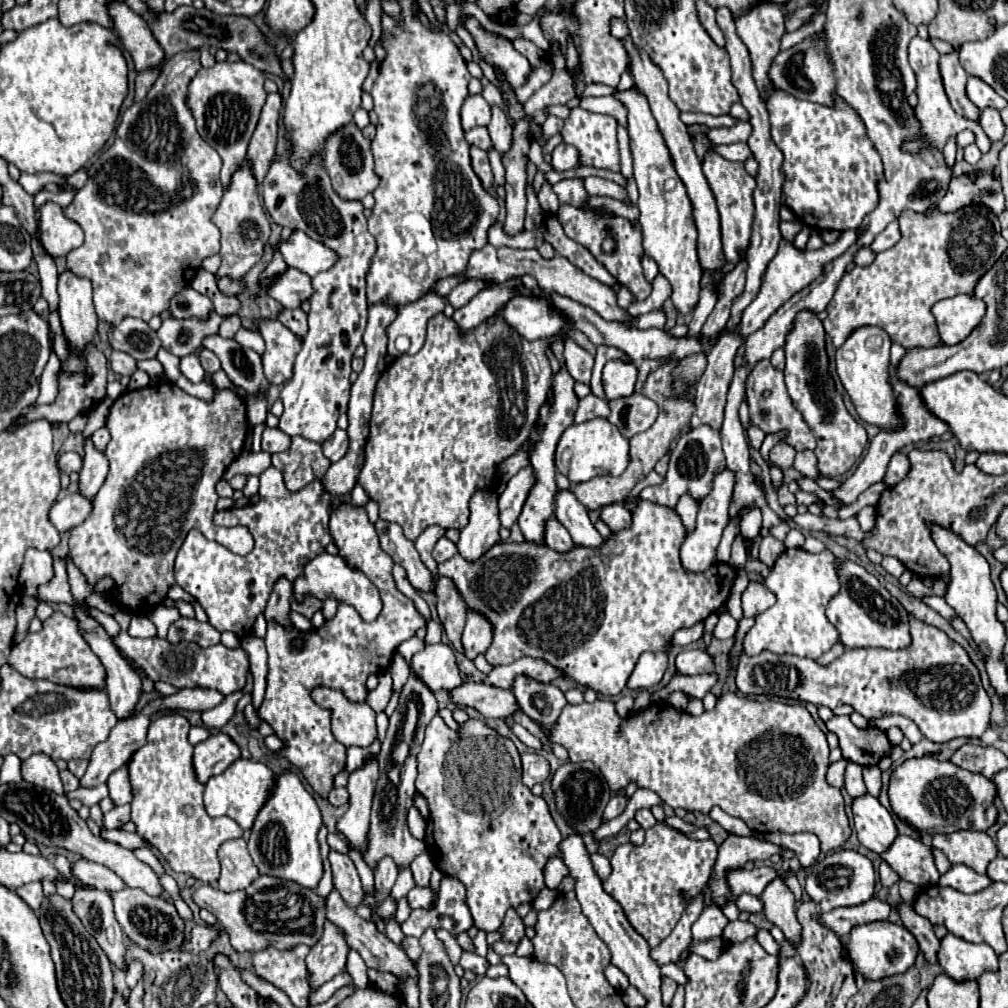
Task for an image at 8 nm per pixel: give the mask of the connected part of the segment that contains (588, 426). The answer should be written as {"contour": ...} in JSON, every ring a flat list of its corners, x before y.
{"contour":[[594,418,566,428,556,448,556,470,574,484,588,482,594,476,620,476,630,462,628,452,630,440,622,436,606,418]]}

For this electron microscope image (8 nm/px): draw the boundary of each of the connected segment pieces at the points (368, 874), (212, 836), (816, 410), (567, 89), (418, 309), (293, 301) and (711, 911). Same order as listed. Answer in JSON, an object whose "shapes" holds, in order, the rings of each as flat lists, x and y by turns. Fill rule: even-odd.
{"shapes":[[[348,852,350,854,350,858,356,862,356,868,358,868,358,874,360,874,360,878,362,878,362,886,364,886,364,890,366,892,370,892,372,888,374,888,374,872,372,872,372,868,360,858,360,854,358,852]],[[178,712,158,716,148,728,148,742,128,762,132,784,132,822,172,866,174,872,186,872,200,882,216,882,220,876,218,848,222,842,242,838,244,830,228,816,212,818,204,810,204,784,194,776,192,752,188,742,190,722]],[[798,312,794,318,792,330,784,342,786,352,786,368,784,382,788,396,810,426,816,436,816,456,818,456,818,472,824,476,840,476,850,470,850,466,862,456,862,450,868,444,866,430,858,424,844,406,842,394,834,386,834,378,828,370,828,354,826,354,826,332,822,322,814,312]],[[558,44,548,48,548,52,552,54,550,60,554,64,554,74,552,74,550,82,544,84,540,90,536,90,530,96,530,100,524,104,524,112,530,114,536,120,536,124,540,124,540,126,546,120,546,106,558,104,558,102,568,102,570,98,576,96,574,82,572,82,572,78,564,70,564,66,566,66,564,52,560,50]],[[434,294,432,300,414,300,410,304,404,304,402,310,398,312,396,320,386,328,386,336,388,336,388,354,392,358,398,358,400,352,396,350,394,342,398,336,406,336,410,338,412,346,410,346,410,354,416,354,422,344,424,344,424,336,426,336,426,322,444,310,446,298]],[[288,268,268,288,268,296,278,300,284,308,300,308,300,304,304,300,310,300,312,294,314,294,314,288,310,284,310,276,296,268]],[[714,904,706,906,702,916,694,922,692,926,692,934,694,934,694,940,710,940,710,938,716,938,722,934,724,926,728,924,726,916,722,914,720,908,714,908]]]}

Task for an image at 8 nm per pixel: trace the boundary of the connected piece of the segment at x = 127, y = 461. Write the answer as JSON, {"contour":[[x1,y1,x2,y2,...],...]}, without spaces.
{"contour":[[162,382,122,394,112,404,106,426,112,434,112,440,106,448,110,472,94,498,90,518,72,530,68,540,70,558,86,576,90,586,96,586,102,578,112,578,114,588,110,590,110,600,114,604,122,606,124,610,150,610,156,608,156,604,162,604,168,598,168,590,176,584,174,558,192,528,200,530,208,540,224,544,234,554,244,556,252,552,254,540,248,530,226,530,212,524,218,500,216,484,230,462,242,452,248,432,246,404,236,392,214,386,214,396,206,402,186,394,172,382]]}

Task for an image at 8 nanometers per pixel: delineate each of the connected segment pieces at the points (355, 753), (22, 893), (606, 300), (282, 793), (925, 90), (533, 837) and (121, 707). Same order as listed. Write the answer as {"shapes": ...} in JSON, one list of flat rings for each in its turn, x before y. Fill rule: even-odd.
{"shapes":[[[348,748,348,762,346,762,346,770,354,772,354,768,360,768,364,764,364,748]],[[32,882,32,884,24,884,16,890,16,894,32,908,32,910,38,910,42,900,44,900,44,894,42,894,42,882]],[[486,244,482,250,478,250,480,254,474,254,474,258,470,260,468,268,464,270,464,278,470,278,470,276,482,276,482,280,488,280,488,282,496,282,496,284,502,284,504,280,512,278,512,276,524,276,524,274,532,274,536,280,538,280,538,286,544,290,544,292,556,292,560,296,566,296,578,304,584,304,588,308,592,308,598,316,602,316,604,320,612,320,612,322,620,322,622,326,628,326,628,328,634,328,634,316,628,314,628,310,620,308,618,302,616,302,616,292,586,276,580,268,576,268,574,264,570,264,564,256,554,256,554,258,544,258,536,248,530,248,530,250,520,250,520,248,508,248,508,246,502,246,502,248,494,248,492,244],[488,264,492,264,492,278,486,278,488,274]],[[290,772,276,778,272,796,260,810,248,840,248,850,258,872,316,890,324,874,320,844,318,844,320,826,322,826,320,808,316,800,306,792,300,778]],[[914,36,908,46,908,60,910,66,912,66,912,70,916,72,916,80,918,80,918,88,916,88,918,106,914,108,914,112,916,112,916,118,922,122,922,136,924,136,924,140,906,142,906,144,904,144,904,150,908,150,910,154,916,154,916,152,920,152,922,148,930,148,930,146,942,150,944,144,946,144,946,140,948,140,952,134,958,134,958,132,970,128,970,130,974,130,974,134,976,134,976,145,981,152,988,152,992,142,990,138,984,134,984,130,980,128,980,124,976,124,976,122,972,122,972,120,966,120,964,116,958,116,958,114,952,110,950,100,948,100,948,96,946,96,946,92,944,92,944,88,942,88,942,76,940,76,940,72,938,72,940,54,938,54,938,50,932,46,932,42,930,42,930,40,924,40,924,38,920,38,920,36]],[[434,716,426,728,426,738,418,754,416,790,428,800,430,806,426,846,438,870,464,882,468,892,468,906,474,916,474,926,486,932,494,932,502,924,504,914,510,906,518,908,522,902,532,902,544,888,544,864,552,856,560,856,558,844,562,836,550,816,546,800,542,796,534,796,530,788,522,784,520,754,510,738,500,736,480,720,468,720,462,726,462,740,458,740,460,732,448,728,440,716],[468,740,480,744,478,748,486,752,478,752,478,748,474,748,476,744,462,744]],[[80,608,76,610,76,616,74,616,74,618,80,622,80,628,86,632,84,636,86,636,86,640,88,640,92,652,102,660,102,664,104,664,104,668,106,668,106,674,108,674,106,694,108,694,112,712,118,716,118,720,130,718,130,716,136,712,136,704,138,704,138,700,140,700,140,696,142,696,142,692,144,692,144,690,142,690,142,680,140,680,140,676,130,670,130,666,126,664,126,660,118,654,118,650,116,650,114,644,110,642,110,636,106,636,108,632,106,632,94,618,90,618,90,616,88,616,84,610,80,610]]]}

